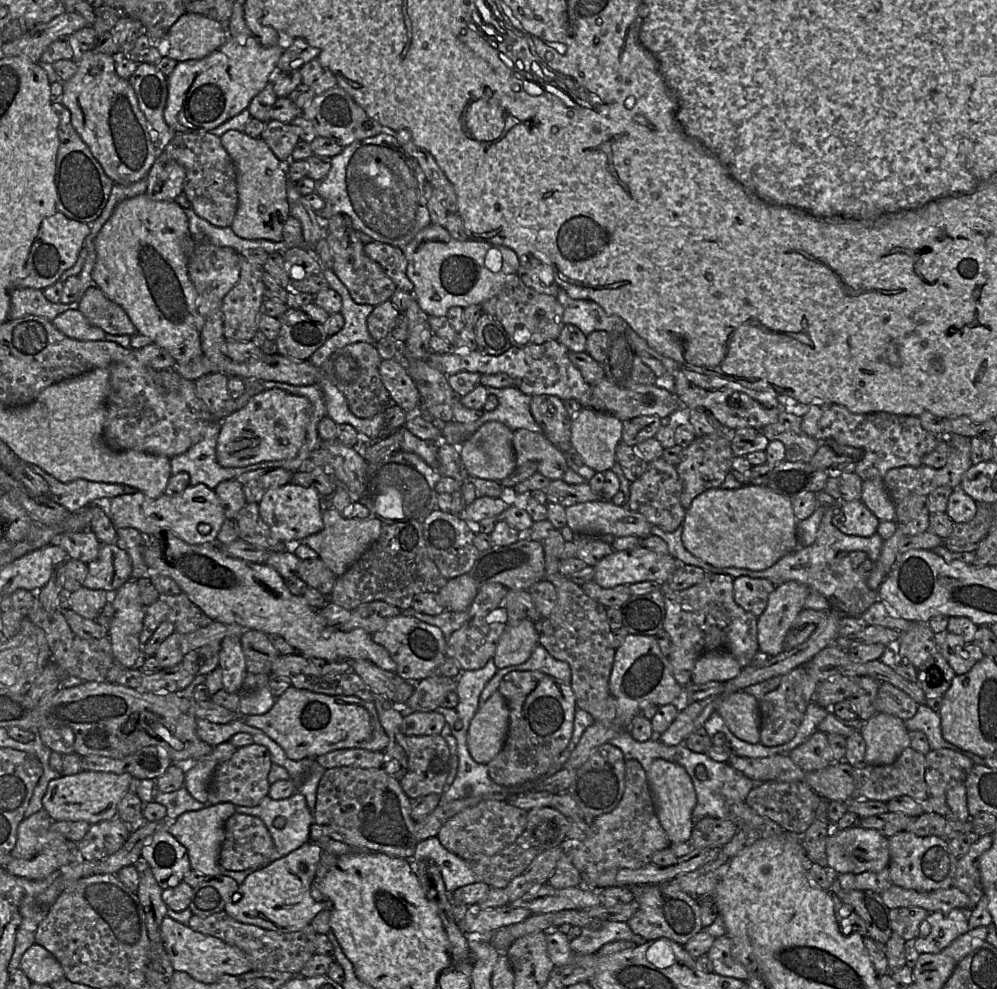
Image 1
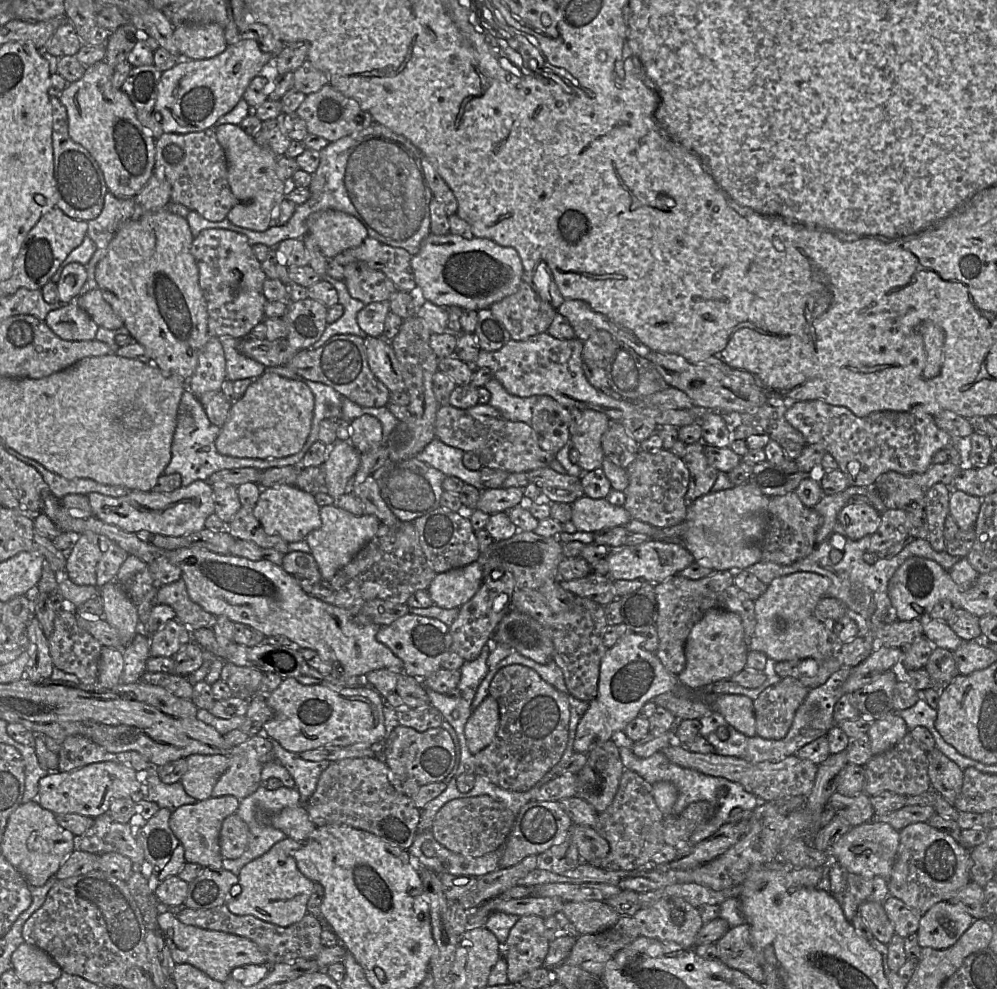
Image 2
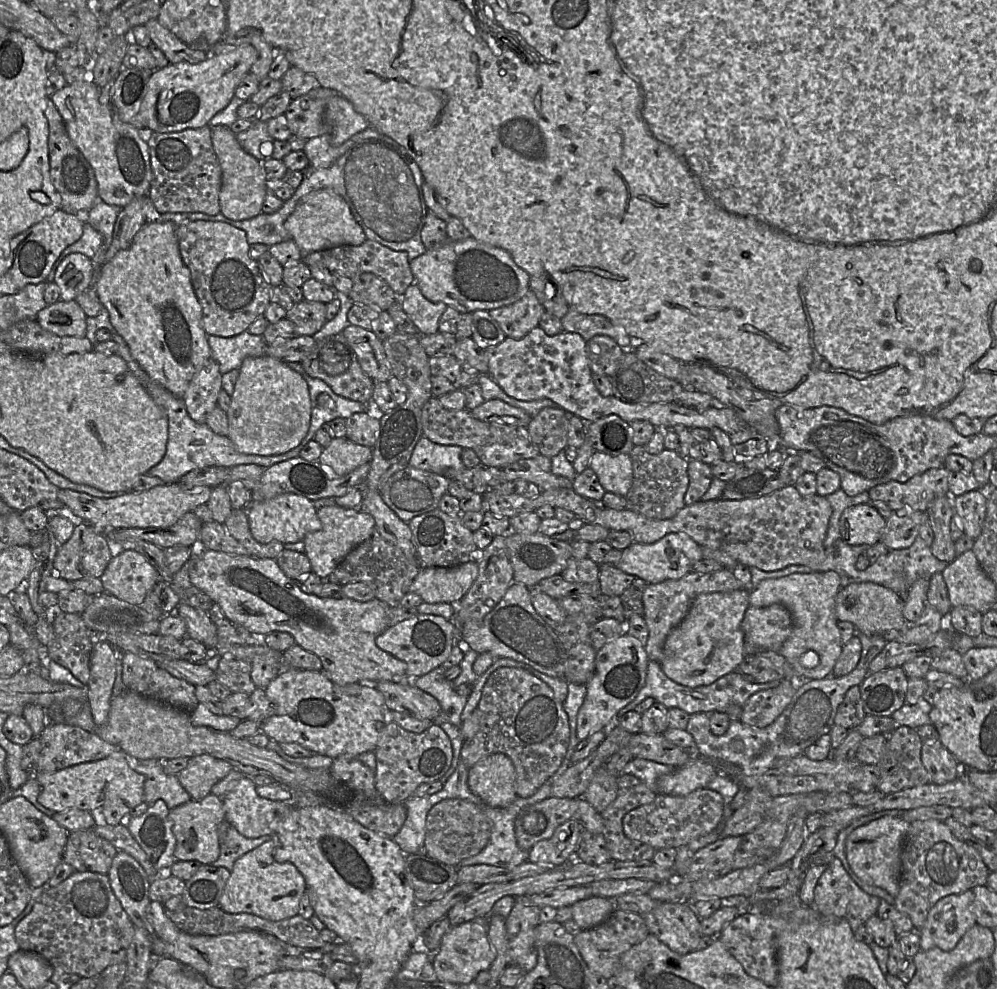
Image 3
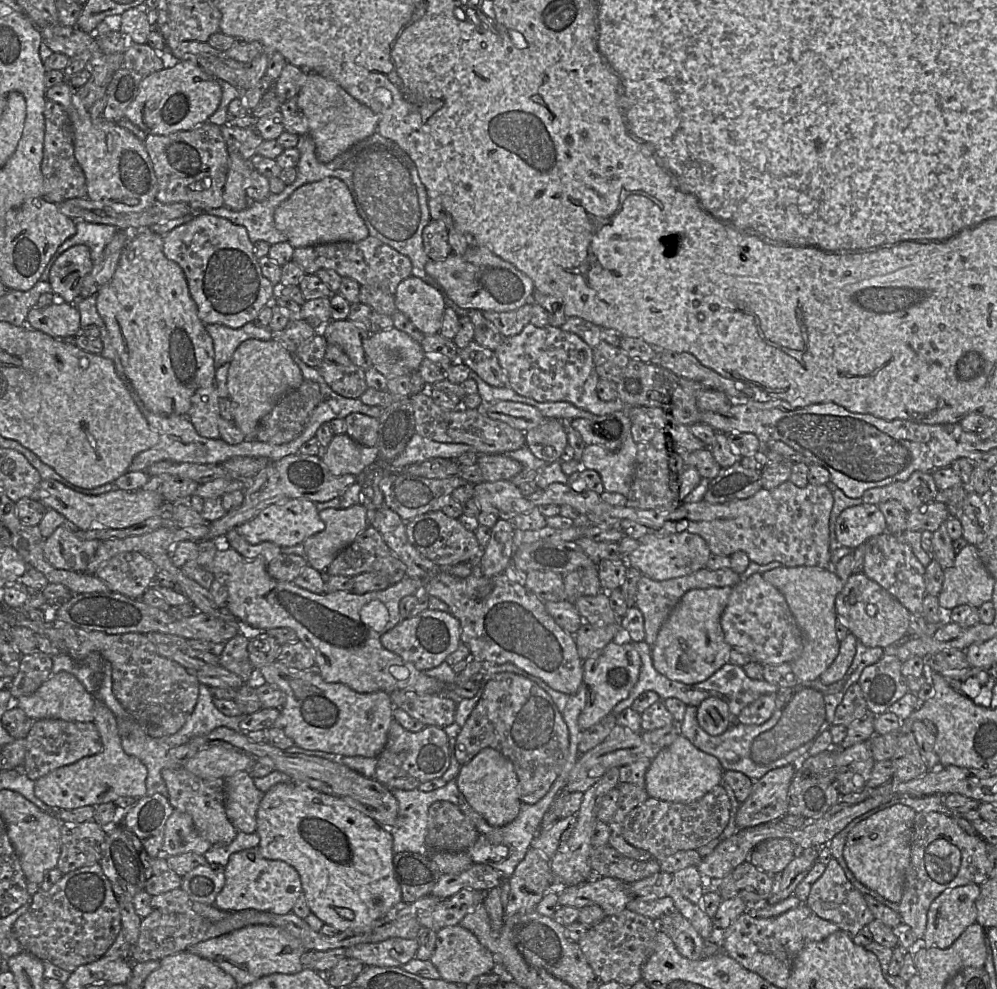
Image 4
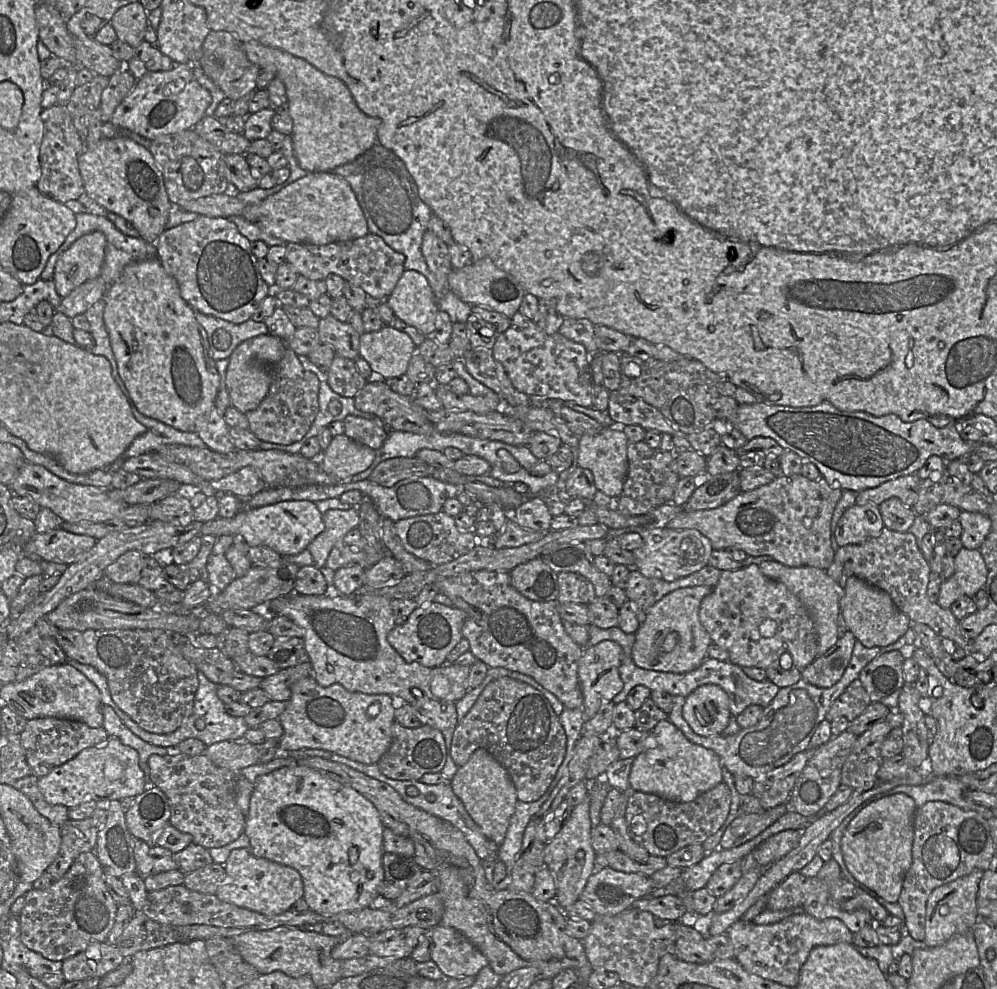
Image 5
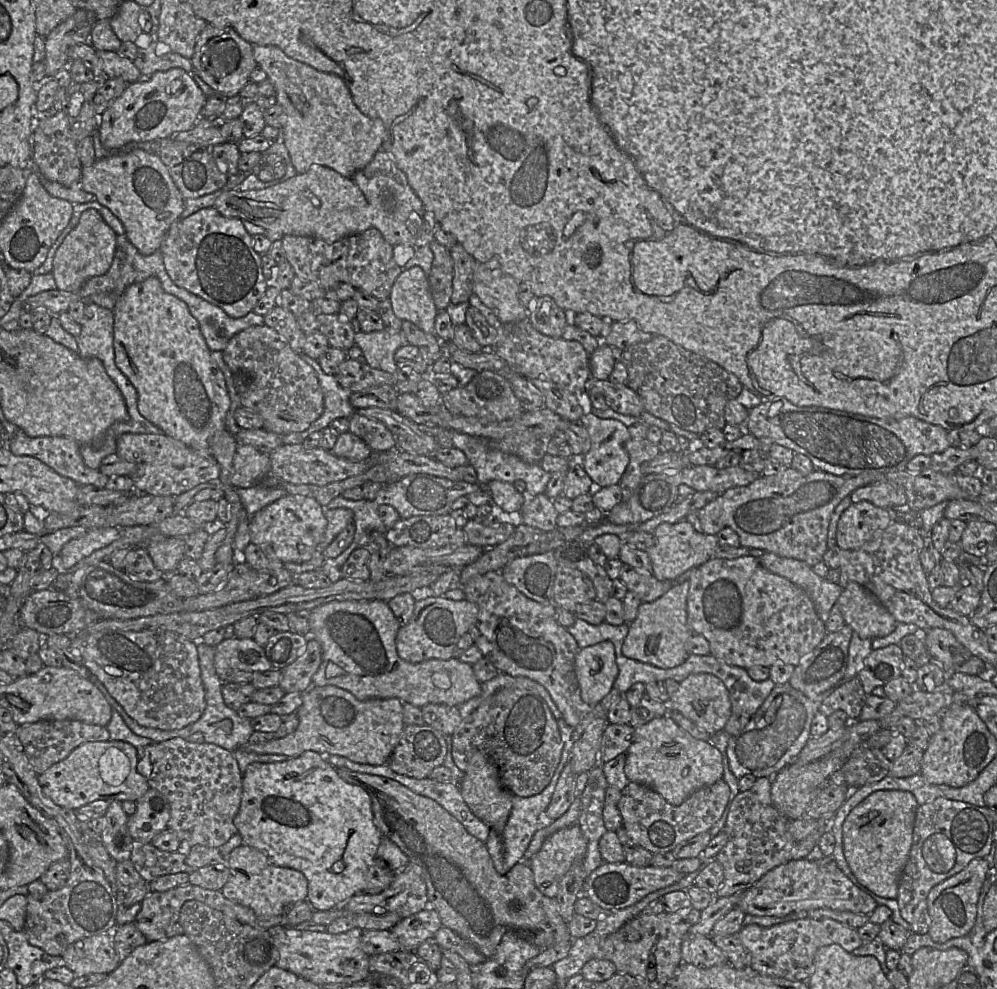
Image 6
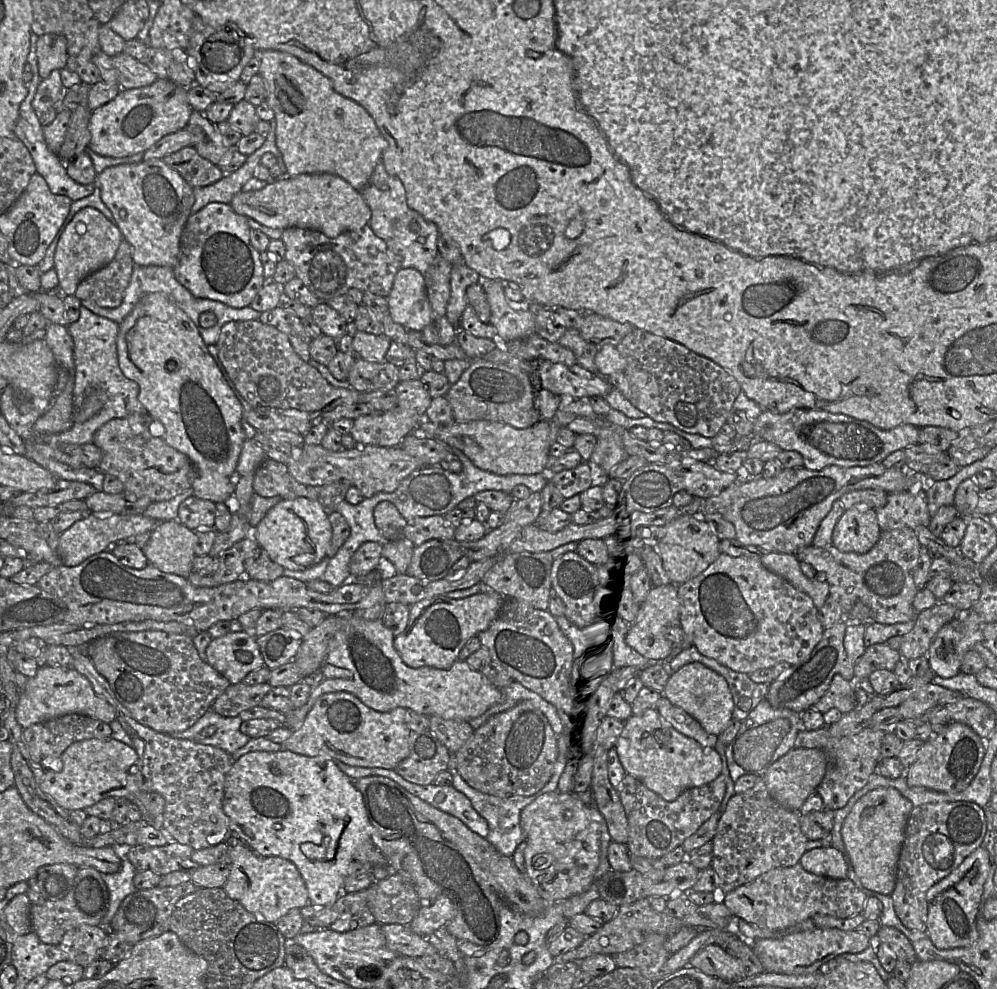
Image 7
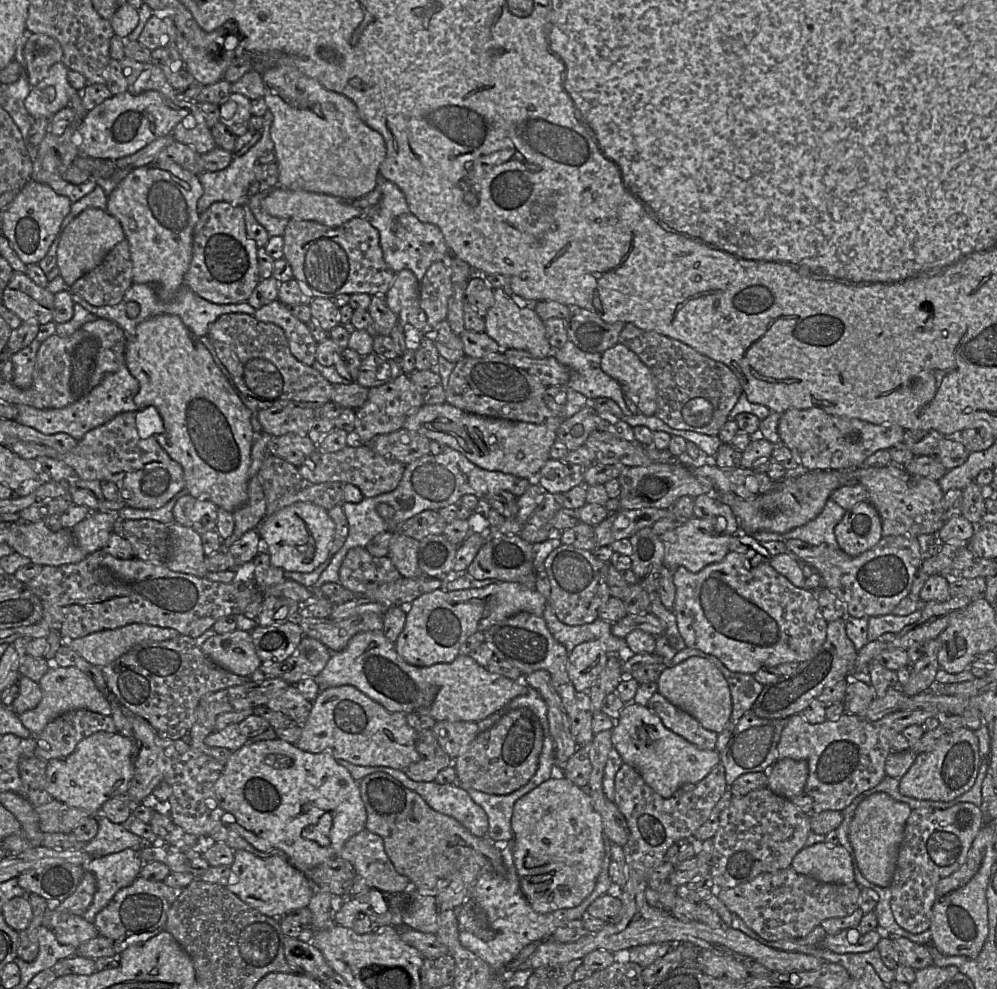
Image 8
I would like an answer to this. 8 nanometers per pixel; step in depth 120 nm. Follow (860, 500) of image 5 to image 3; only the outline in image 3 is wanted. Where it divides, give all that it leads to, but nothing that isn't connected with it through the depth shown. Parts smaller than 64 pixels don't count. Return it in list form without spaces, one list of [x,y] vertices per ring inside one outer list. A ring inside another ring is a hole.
[[[944,466],[929,469],[907,482],[890,481],[872,488],[871,501],[885,502],[892,511],[910,510],[926,512],[937,498],[949,493],[950,471]]]

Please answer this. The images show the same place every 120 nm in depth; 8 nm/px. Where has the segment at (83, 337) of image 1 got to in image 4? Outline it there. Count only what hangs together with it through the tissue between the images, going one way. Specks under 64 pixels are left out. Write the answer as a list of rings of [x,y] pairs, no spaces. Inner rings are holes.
[[[68,303],[34,307],[28,313],[26,325],[57,339],[73,339],[82,329],[78,308]]]

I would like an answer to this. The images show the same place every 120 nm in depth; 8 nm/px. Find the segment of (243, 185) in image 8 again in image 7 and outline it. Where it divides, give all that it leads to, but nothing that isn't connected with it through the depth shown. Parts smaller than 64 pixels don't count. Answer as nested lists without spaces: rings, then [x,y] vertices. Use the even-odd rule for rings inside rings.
[[[273,121],[269,122],[270,130],[267,134],[263,145],[247,156],[244,164],[232,173],[225,175],[217,182],[204,186],[194,187],[194,203],[191,208],[191,214],[194,214],[212,202],[229,204],[237,193],[239,193],[243,185],[253,177],[254,169],[260,164],[261,156],[268,152],[273,154],[277,159],[277,164],[283,166],[283,158],[281,152],[276,146],[276,124]]]

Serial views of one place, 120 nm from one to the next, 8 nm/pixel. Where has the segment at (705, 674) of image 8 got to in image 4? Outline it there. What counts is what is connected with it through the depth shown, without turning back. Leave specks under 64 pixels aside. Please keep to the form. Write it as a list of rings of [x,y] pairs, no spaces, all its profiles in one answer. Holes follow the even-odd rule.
[[[709,697],[697,706],[697,721],[711,736],[725,733],[737,719],[732,716],[728,704],[717,697]]]

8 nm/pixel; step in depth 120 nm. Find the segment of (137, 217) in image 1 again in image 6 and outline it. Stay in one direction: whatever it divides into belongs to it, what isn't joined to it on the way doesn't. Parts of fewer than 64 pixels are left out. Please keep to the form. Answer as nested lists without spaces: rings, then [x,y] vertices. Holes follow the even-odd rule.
[[[152,276],[128,286],[116,301],[112,313],[115,363],[137,391],[139,413],[169,437],[190,448],[210,452],[216,433],[227,429],[231,399],[225,377],[212,358],[199,323],[186,303],[167,293],[159,279]]]

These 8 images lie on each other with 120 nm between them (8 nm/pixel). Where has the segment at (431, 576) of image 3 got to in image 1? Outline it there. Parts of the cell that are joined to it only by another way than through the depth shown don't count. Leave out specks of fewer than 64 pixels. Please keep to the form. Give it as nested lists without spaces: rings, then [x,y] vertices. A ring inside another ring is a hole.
[[[465,573],[448,579],[438,595],[447,611],[461,612],[468,610],[478,591],[479,586],[476,581],[469,573]]]

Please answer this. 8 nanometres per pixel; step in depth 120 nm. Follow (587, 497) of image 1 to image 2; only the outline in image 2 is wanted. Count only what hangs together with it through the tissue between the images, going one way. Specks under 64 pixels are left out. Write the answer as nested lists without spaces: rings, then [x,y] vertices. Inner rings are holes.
[[[549,467],[528,471],[527,478],[542,492],[549,503],[572,504],[585,495],[579,477],[559,474]]]

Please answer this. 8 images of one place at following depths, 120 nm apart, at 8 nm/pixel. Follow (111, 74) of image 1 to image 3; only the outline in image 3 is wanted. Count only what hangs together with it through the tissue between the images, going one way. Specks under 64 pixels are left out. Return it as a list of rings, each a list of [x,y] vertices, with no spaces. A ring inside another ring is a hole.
[[[75,82],[56,91],[50,96],[50,100],[60,112],[70,140],[94,170],[98,198],[106,204],[124,208],[134,199],[149,195],[152,180],[149,147],[141,138],[137,128],[120,120],[117,109],[112,103],[103,105],[99,102],[101,89],[94,82]]]

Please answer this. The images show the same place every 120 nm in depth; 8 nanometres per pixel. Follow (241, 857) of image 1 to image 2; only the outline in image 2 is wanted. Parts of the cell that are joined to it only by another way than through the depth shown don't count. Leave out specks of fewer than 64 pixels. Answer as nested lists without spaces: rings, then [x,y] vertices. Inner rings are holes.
[[[237,814],[229,815],[224,819],[219,836],[222,858],[239,858],[247,849],[249,841],[249,828]]]

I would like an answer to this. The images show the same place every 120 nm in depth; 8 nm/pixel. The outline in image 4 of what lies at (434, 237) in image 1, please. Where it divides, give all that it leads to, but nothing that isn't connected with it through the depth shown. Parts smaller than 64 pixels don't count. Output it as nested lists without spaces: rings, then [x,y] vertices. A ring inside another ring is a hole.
[[[471,242],[470,248],[462,255],[451,253],[445,260],[433,261],[429,259],[425,265],[425,271],[446,297],[467,310],[508,312],[516,310],[532,300],[534,284],[526,274],[494,254],[487,247]]]

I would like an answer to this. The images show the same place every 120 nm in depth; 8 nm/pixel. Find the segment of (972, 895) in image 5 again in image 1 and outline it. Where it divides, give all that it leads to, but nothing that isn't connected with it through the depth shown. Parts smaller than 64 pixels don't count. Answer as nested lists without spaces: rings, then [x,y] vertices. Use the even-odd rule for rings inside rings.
[[[955,908],[948,912],[930,912],[925,920],[930,924],[929,934],[915,939],[915,948],[918,953],[937,954],[958,937],[967,933],[970,930],[968,911]]]

